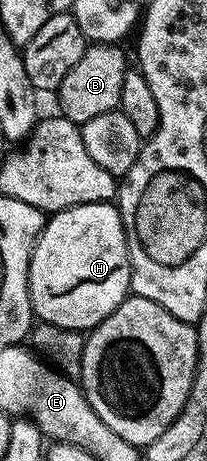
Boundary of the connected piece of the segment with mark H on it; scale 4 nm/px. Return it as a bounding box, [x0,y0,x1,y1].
[28,201,130,332]

